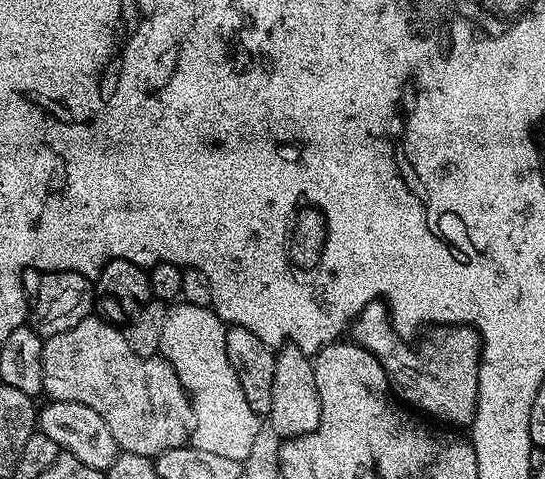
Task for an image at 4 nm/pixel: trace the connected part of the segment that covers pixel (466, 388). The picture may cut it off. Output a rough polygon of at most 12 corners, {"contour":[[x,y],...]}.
{"contour":[[383,301],[350,327],[413,411],[467,427],[476,414],[480,334],[435,331],[420,354]]}

